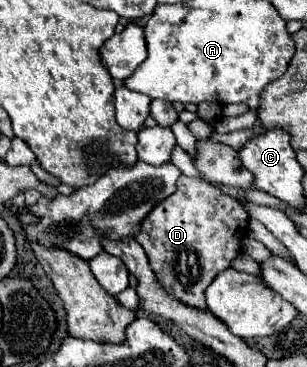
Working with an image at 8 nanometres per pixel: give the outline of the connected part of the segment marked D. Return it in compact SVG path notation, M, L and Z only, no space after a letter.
M181 176L177 190L159 202L141 222L135 240L143 246L151 268L157 268L157 282L163 290L191 308L207 308L205 288L213 278L231 266L231 260L241 250L243 232L249 220L241 202L225 196L219 188Z

